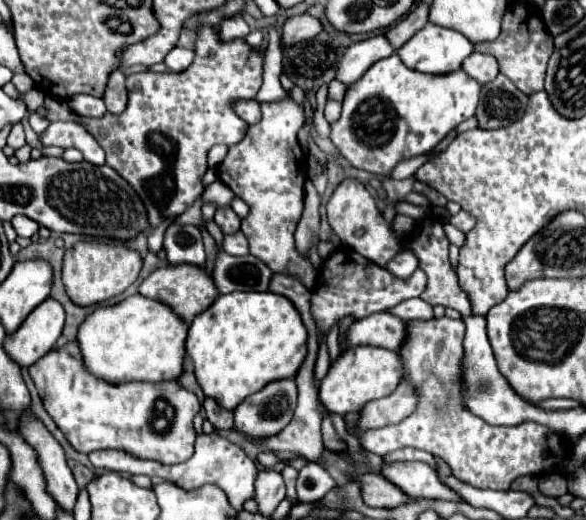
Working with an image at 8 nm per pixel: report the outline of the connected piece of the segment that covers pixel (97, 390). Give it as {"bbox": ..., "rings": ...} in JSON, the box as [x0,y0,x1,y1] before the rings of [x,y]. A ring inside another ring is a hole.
{"bbox":[29,341,201,465],"rings":[[[77,341],[49,351],[29,367],[29,375],[39,391],[45,411],[55,419],[65,439],[79,451],[121,449],[141,459],[153,459],[163,465],[187,461],[193,455],[195,429],[193,417],[201,403],[195,393],[183,389],[177,381],[163,383],[107,383],[91,375],[81,359]]]}

